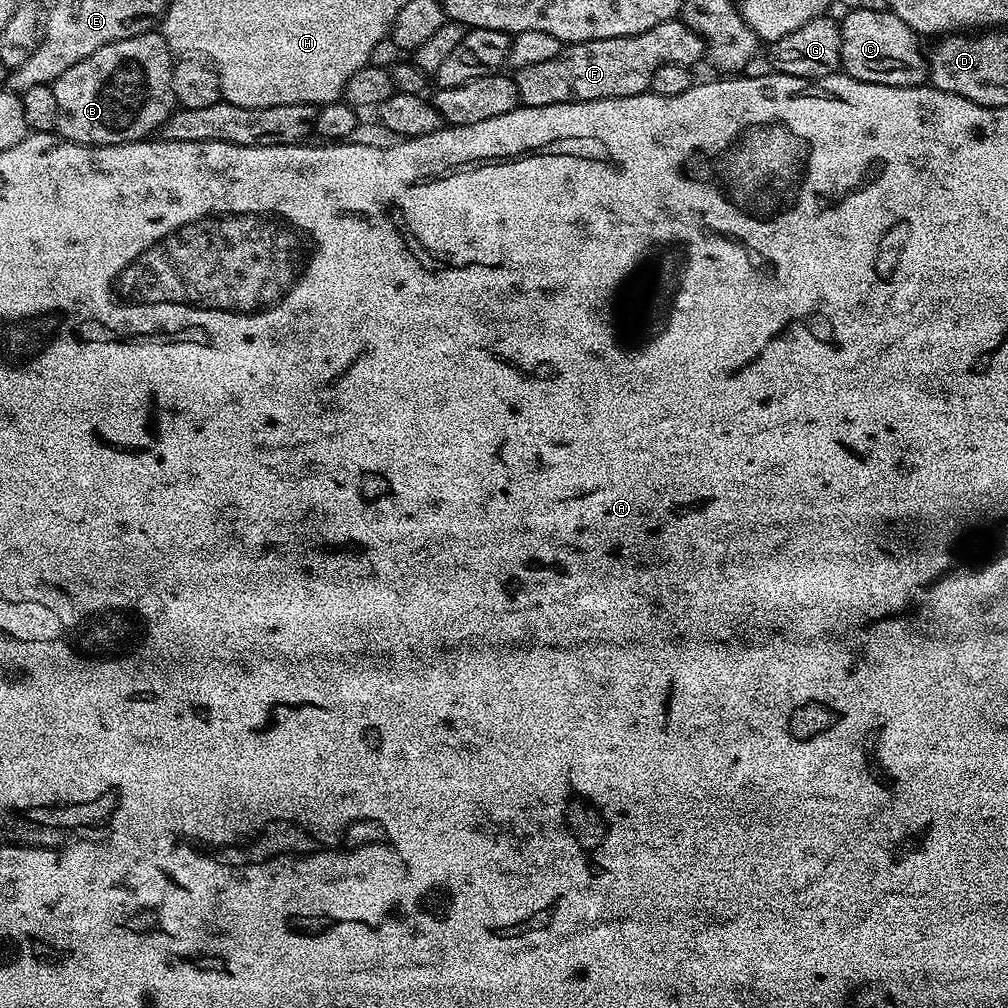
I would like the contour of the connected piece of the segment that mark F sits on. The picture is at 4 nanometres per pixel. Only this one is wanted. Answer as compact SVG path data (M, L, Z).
M677 18L662 22L642 34L587 40L581 44L561 47L556 58L515 69L514 79L518 86L518 98L525 108L577 104L641 96L643 92L649 91L650 78L654 78L654 70L658 70L658 66L681 64L692 68L699 60L703 61L705 56L704 39Z

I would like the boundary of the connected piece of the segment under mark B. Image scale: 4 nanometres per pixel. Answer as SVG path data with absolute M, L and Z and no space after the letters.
M149 30L122 42L110 42L102 50L94 50L90 58L82 58L66 74L62 74L51 85L54 99L58 101L56 132L75 144L99 146L102 144L135 144L159 133L166 118L170 118L177 107L174 90L171 89L171 74L174 53L159 31Z

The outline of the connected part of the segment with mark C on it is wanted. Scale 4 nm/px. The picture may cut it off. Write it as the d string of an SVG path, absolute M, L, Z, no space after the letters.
M890 10L845 11L840 25L840 67L843 75L853 76L855 80L898 86L899 88L918 88L928 80L928 57L925 49L920 49L921 37L913 28L906 26Z

